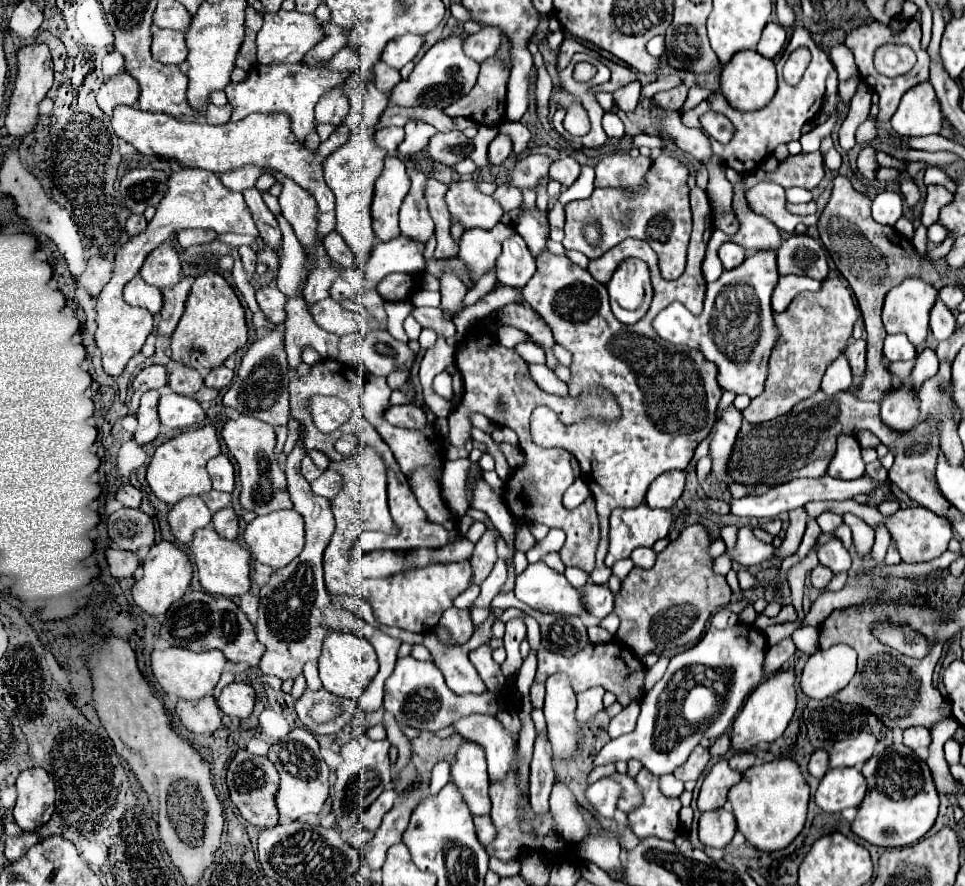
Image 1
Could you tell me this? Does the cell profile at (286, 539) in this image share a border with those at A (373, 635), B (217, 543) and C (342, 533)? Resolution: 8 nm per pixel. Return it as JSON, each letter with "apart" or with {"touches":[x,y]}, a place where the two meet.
{"A":{"touches":[304,538]},"B":{"touches":[251,554]},"C":"apart"}

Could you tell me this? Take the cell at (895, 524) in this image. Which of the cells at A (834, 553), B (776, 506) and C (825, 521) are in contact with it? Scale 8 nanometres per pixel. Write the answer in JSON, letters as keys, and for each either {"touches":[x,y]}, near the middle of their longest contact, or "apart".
{"A":"apart","B":{"touches":[828,499]},"C":{"touches":[829,511]}}

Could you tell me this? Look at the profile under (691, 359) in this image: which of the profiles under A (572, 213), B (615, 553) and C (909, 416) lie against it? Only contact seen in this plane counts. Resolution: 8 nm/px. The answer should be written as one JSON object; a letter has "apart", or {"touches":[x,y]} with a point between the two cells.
{"A":{"touches":[655,252]},"B":{"touches":[609,528]},"C":"apart"}

